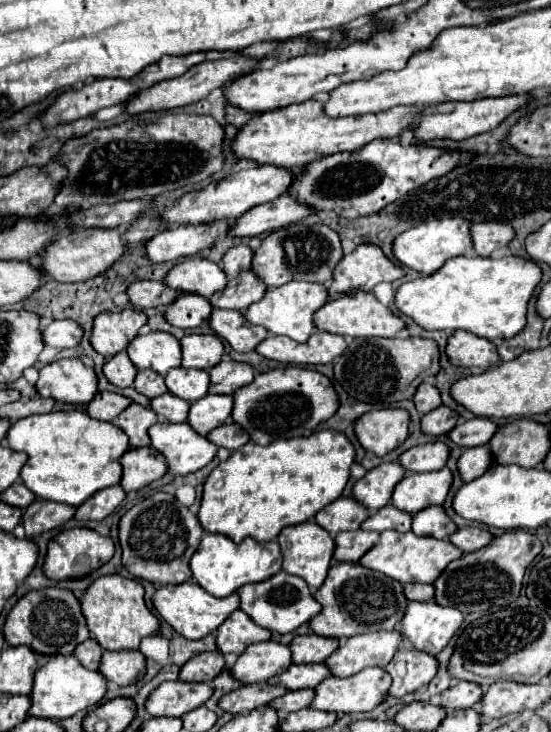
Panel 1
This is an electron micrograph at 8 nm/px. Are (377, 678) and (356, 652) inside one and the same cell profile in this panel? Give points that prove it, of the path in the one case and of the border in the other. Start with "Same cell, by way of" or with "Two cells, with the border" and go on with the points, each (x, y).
Two cells, with the border (331, 676), (345, 678), (356, 675), (367, 667), (377, 666), (383, 668)

